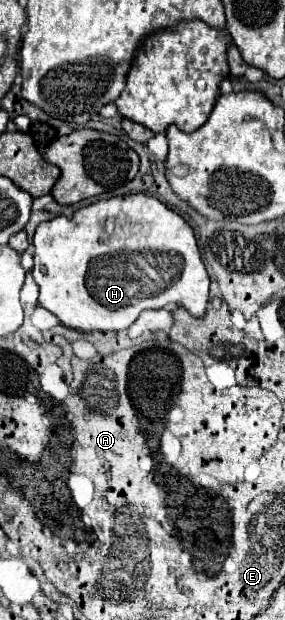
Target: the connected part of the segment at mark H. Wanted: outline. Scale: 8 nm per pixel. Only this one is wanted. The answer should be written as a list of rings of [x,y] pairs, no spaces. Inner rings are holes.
[[[148,194],[98,200],[72,216],[42,222],[34,234],[34,248],[32,276],[40,286],[40,306],[56,314],[64,326],[84,332],[126,330],[142,310],[162,308],[168,296],[150,296],[150,272],[172,272],[176,264],[188,264],[192,280],[204,280],[206,272],[192,228]]]

